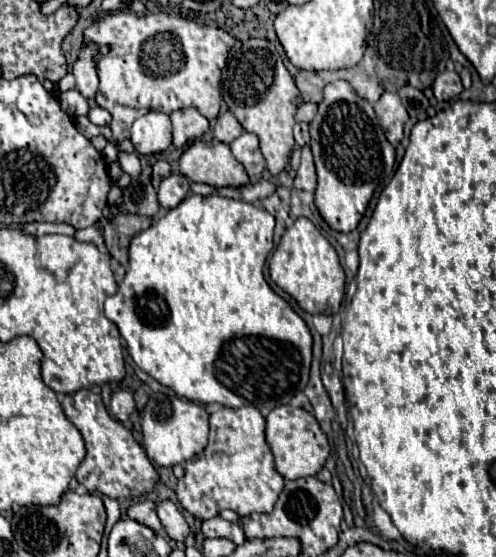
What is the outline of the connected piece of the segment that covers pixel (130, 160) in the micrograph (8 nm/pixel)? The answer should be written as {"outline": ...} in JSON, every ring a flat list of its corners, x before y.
{"outline":[[119,150,117,162,121,166,123,172,127,172,131,178,137,178,141,174,141,164,139,164,139,156,135,152,123,152]]}

